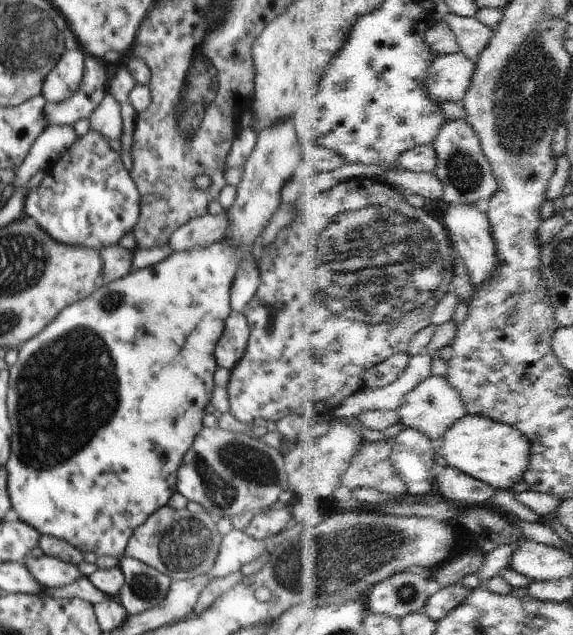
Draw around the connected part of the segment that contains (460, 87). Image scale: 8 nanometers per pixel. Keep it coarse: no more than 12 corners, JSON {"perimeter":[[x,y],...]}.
{"perimeter":[[464,52],[437,56],[429,95],[463,104],[478,59]]}

